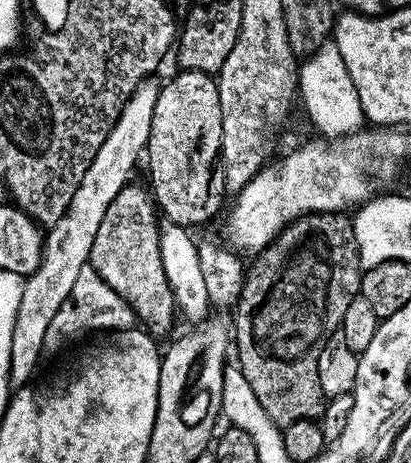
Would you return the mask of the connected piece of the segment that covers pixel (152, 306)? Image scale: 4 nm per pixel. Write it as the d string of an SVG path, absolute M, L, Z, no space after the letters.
M128 184L116 196L116 200L108 204L108 212L104 212L104 220L100 220L96 240L92 240L88 264L98 273L100 280L104 280L104 284L116 292L116 296L129 304L135 319L155 339L162 340L174 326L176 307L173 290L169 287L164 265L161 264L160 218L147 187L134 185Z

